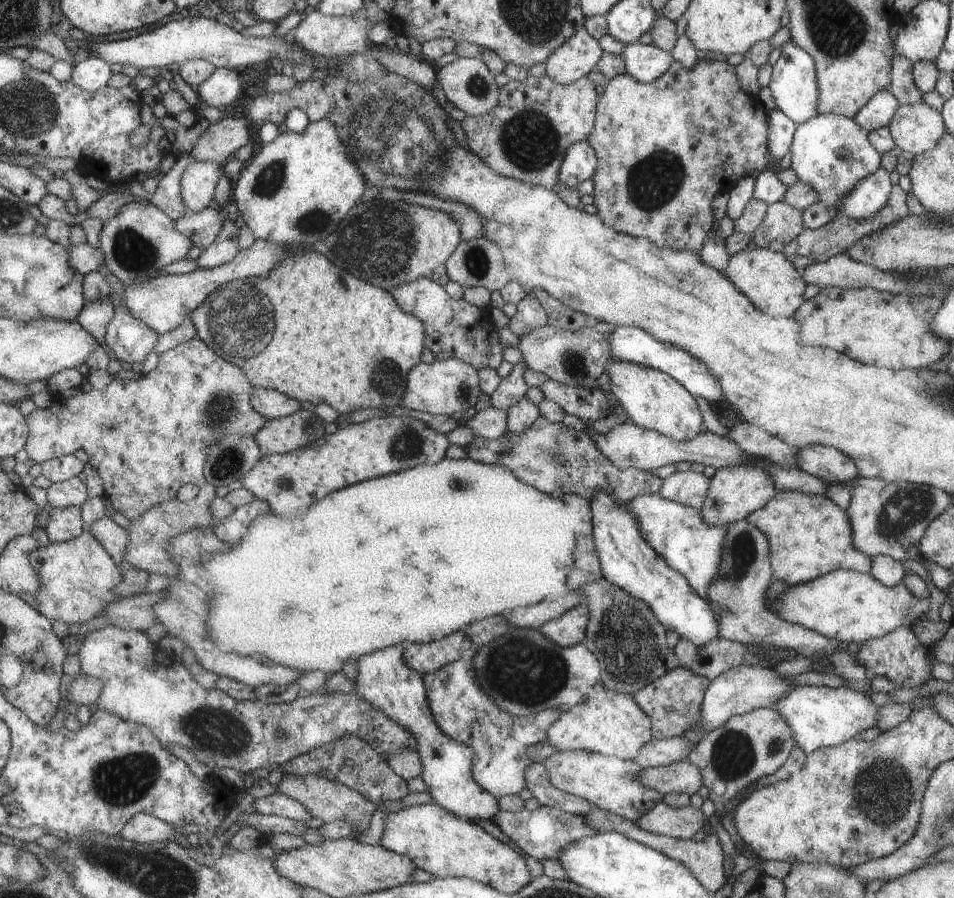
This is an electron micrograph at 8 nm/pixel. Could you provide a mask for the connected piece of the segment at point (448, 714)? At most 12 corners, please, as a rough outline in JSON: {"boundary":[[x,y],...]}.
{"boundary":[[470,656],[424,675],[438,728],[474,749],[478,784],[518,795],[563,712],[505,713]]}

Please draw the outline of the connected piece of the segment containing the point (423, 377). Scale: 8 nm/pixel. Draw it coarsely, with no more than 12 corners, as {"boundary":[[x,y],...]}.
{"boundary":[[417,364],[402,409],[448,416],[480,404],[480,369]]}

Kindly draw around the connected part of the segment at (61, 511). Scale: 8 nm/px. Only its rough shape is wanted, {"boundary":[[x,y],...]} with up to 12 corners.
{"boundary":[[82,507],[55,508],[47,526],[52,542],[82,536]]}

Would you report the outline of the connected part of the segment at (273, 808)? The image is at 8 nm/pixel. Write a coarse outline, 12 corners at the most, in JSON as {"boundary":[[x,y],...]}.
{"boundary":[[281,792],[255,799],[256,812],[303,823],[312,818],[301,802]]}

